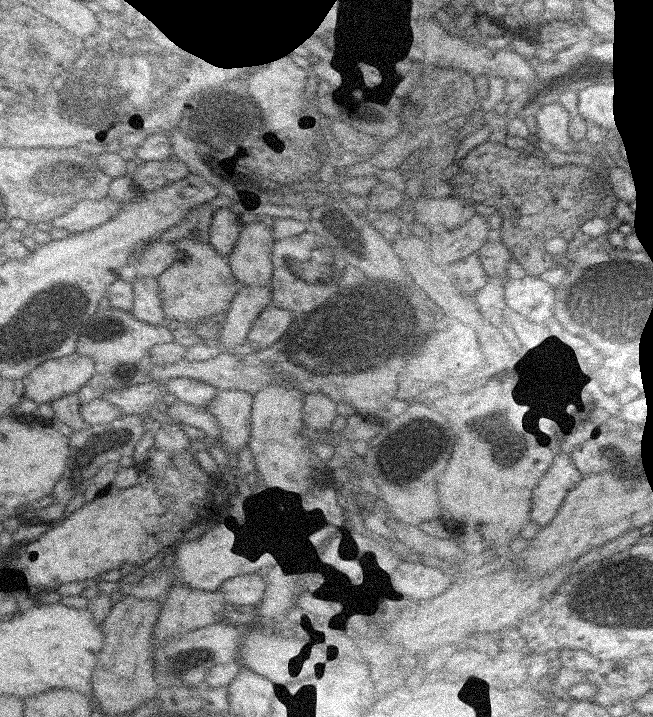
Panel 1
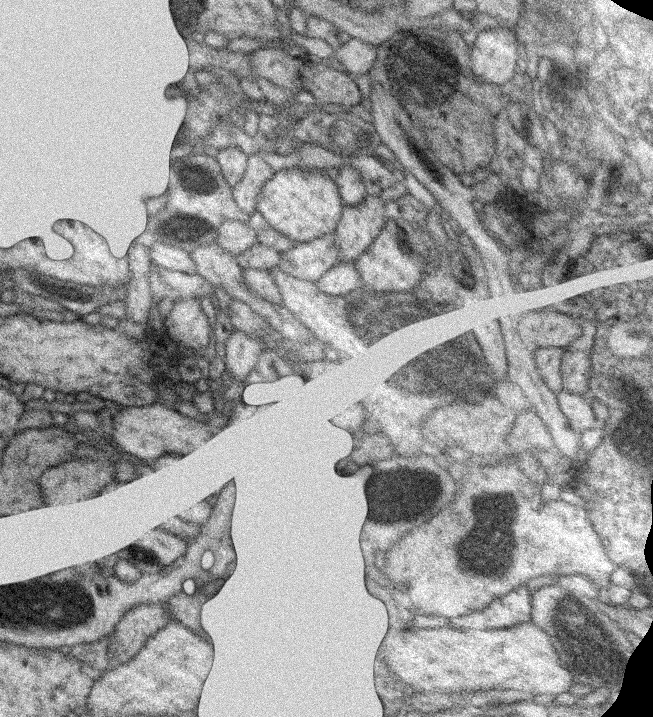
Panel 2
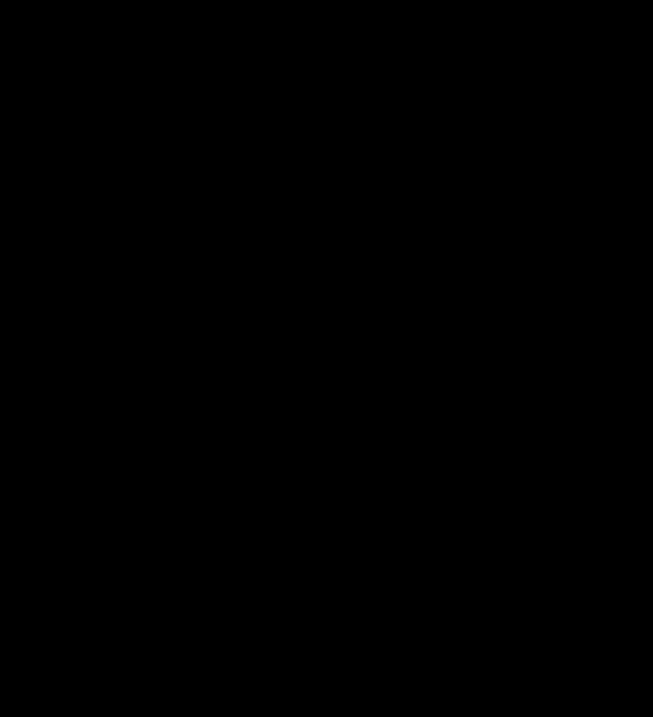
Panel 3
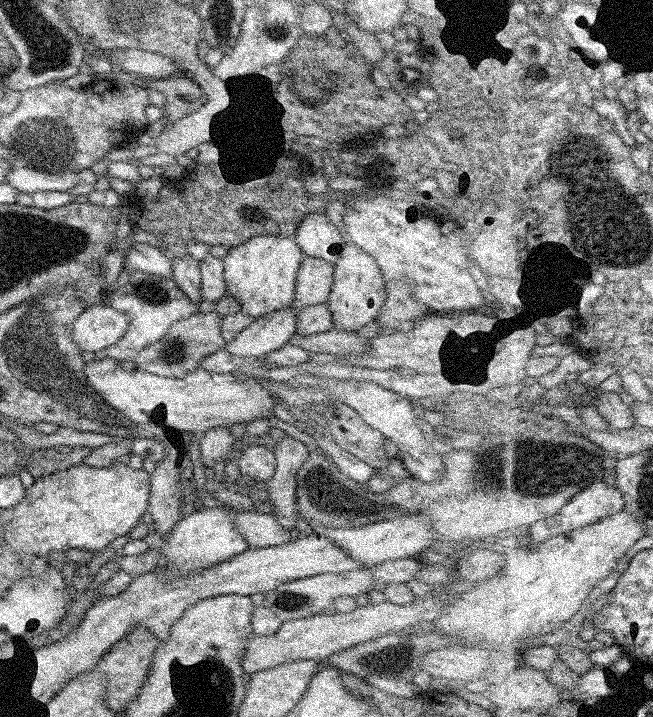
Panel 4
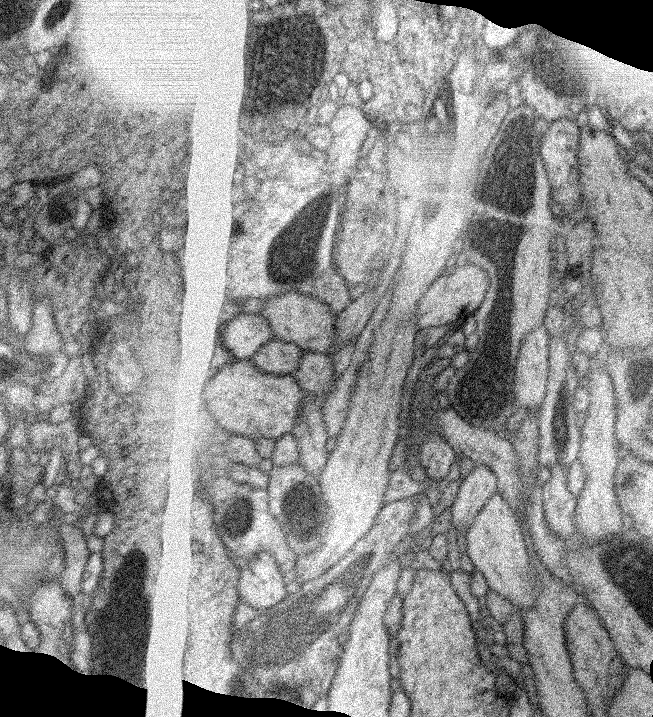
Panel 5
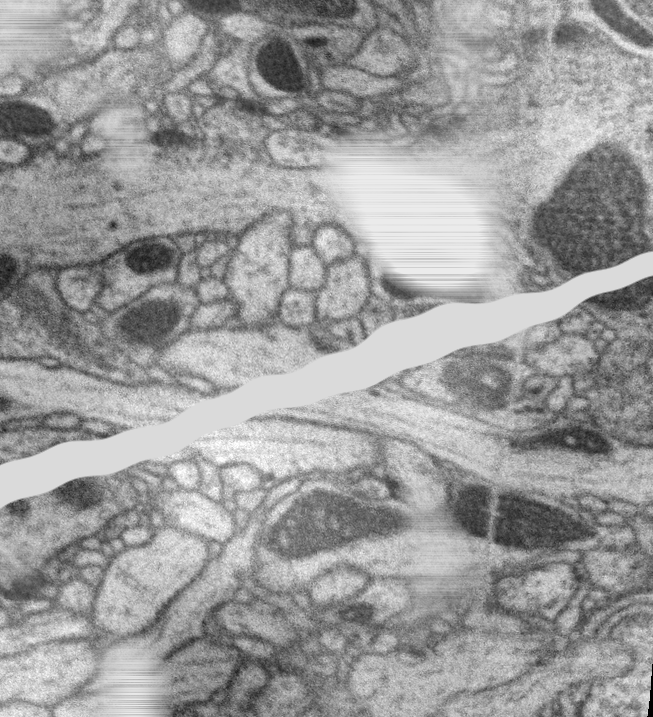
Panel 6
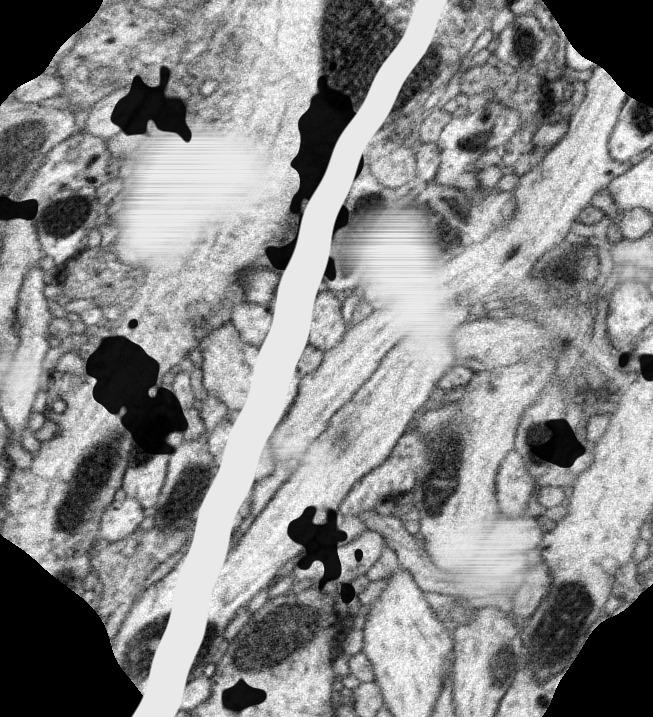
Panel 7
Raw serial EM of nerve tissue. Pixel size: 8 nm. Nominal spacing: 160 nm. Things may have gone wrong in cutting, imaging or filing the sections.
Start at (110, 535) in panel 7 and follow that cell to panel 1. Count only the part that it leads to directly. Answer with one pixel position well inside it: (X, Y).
(57, 378)

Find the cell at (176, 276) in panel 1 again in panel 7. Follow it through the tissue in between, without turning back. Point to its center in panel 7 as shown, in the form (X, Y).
(234, 371)

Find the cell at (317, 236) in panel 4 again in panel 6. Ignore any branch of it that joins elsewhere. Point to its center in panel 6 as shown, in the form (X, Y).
(331, 244)

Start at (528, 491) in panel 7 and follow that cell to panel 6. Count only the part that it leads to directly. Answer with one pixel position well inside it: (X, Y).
(341, 585)

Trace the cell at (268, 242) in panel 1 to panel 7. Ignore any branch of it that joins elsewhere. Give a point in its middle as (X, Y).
(253, 322)

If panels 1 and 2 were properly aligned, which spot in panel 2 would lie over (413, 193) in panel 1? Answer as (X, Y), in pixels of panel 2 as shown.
(541, 247)

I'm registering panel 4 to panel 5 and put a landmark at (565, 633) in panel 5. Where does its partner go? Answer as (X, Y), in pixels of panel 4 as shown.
(122, 650)

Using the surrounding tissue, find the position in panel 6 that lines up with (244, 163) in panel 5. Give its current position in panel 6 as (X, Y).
(504, 214)

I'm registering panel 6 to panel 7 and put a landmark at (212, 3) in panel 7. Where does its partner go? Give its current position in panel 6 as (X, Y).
(540, 64)

